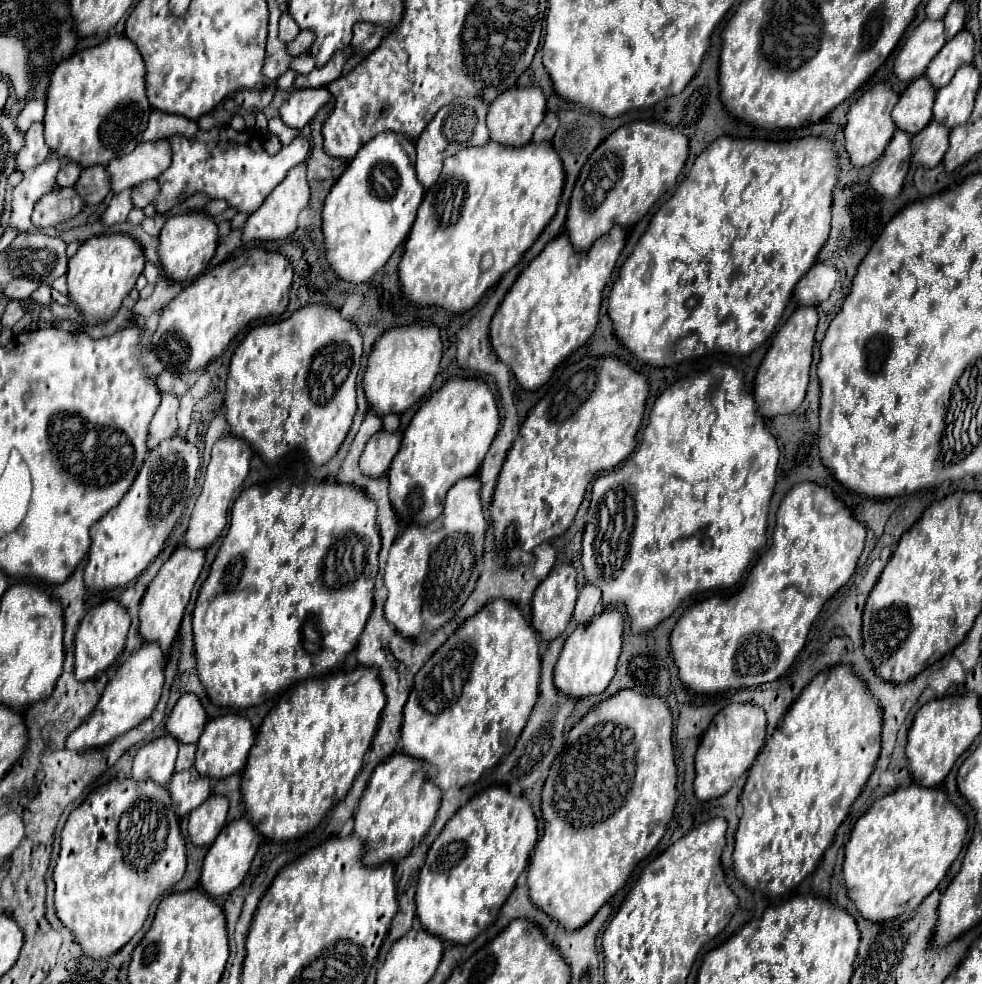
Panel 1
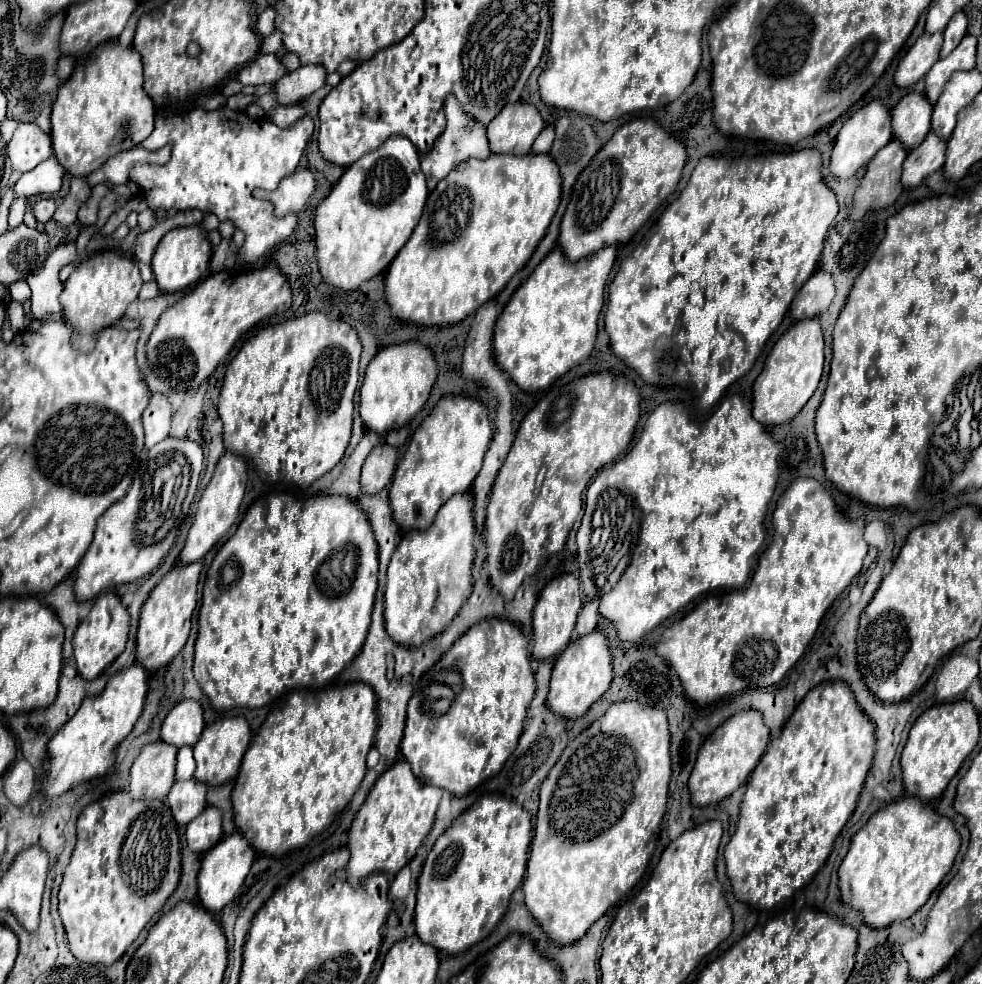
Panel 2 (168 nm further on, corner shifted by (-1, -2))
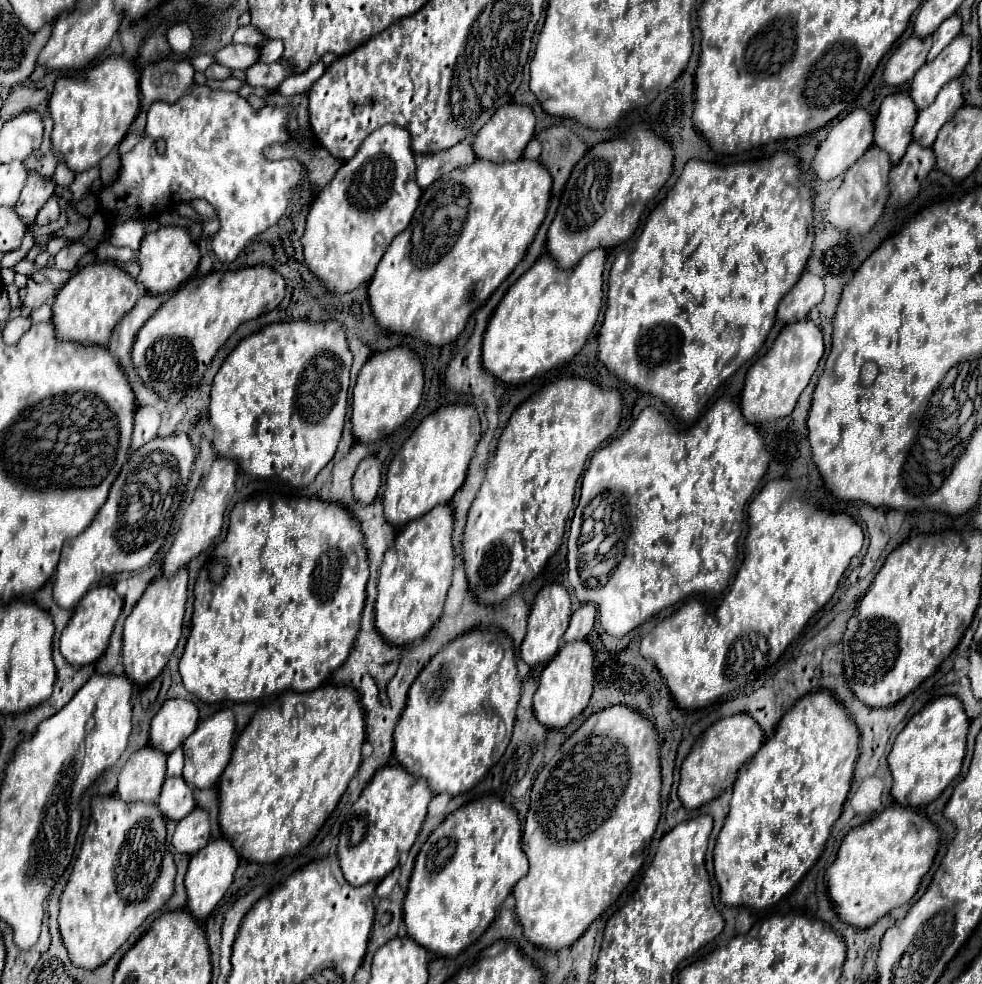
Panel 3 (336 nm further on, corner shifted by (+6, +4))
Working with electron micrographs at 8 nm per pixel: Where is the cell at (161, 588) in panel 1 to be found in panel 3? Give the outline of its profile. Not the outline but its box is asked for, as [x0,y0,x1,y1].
[123,569,187,685]

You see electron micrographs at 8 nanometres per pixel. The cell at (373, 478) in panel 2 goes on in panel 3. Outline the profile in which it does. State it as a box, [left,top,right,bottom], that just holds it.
[353,455,381,505]

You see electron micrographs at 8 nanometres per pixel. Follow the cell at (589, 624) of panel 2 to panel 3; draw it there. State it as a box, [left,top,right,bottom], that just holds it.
[563,603,595,641]

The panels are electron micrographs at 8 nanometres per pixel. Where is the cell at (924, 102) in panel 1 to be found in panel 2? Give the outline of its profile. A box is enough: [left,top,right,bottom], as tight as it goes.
[892,93,932,151]

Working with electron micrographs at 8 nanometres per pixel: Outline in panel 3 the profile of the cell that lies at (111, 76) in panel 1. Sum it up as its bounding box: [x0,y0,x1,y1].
[49,55,139,173]

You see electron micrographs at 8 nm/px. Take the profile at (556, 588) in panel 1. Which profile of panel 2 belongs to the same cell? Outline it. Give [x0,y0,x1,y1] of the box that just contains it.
[532,573,582,661]

